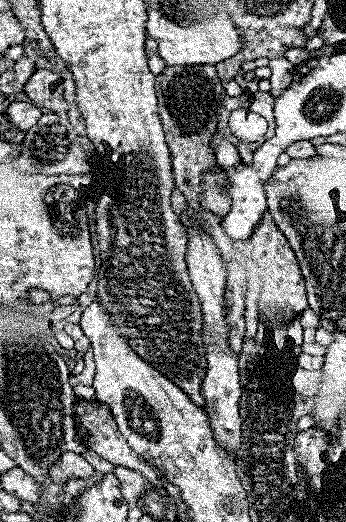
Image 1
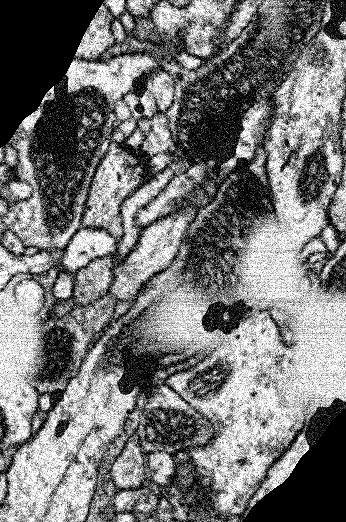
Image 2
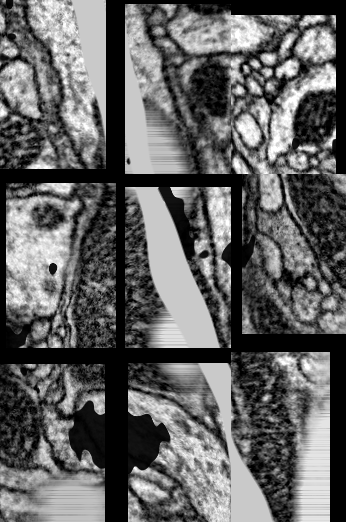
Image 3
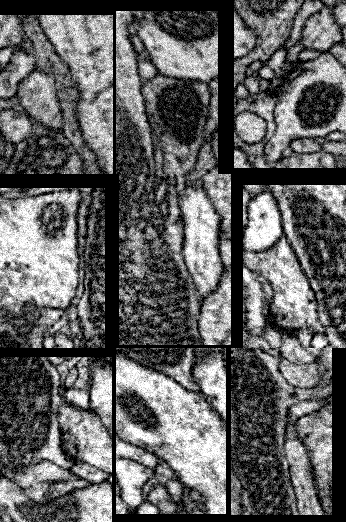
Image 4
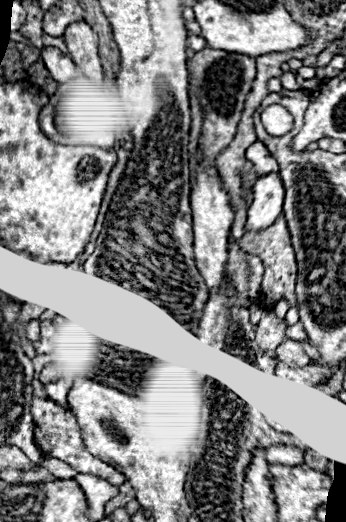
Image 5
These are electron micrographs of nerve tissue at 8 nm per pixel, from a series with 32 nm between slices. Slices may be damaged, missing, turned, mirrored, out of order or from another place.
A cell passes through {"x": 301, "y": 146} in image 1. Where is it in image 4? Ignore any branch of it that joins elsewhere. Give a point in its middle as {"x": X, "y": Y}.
{"x": 302, "y": 146}

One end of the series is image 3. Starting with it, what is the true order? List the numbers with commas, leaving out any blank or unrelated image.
3, 5, 4, 2, 1

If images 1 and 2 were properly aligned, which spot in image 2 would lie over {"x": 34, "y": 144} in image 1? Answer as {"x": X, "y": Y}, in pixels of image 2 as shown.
{"x": 176, "y": 438}

